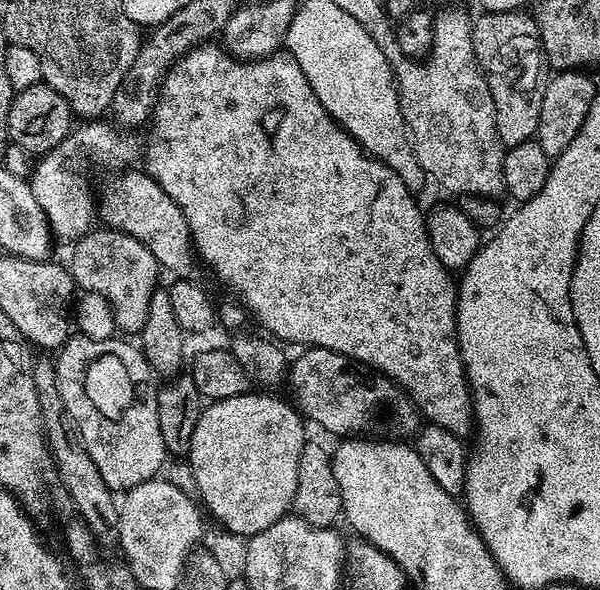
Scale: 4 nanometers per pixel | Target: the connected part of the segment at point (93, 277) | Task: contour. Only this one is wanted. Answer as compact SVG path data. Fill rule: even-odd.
M95 227L74 242L72 249L75 250L71 253L69 268L76 286L106 298L114 309L116 326L127 333L139 335L145 326L150 296L157 288L155 280L161 276L159 264L153 259L149 247L133 239L133 235L125 235L116 229Z

